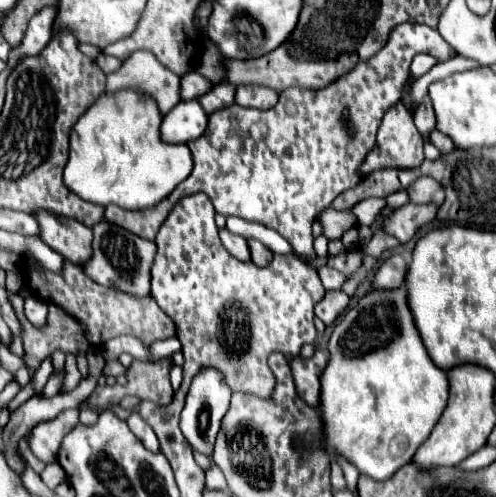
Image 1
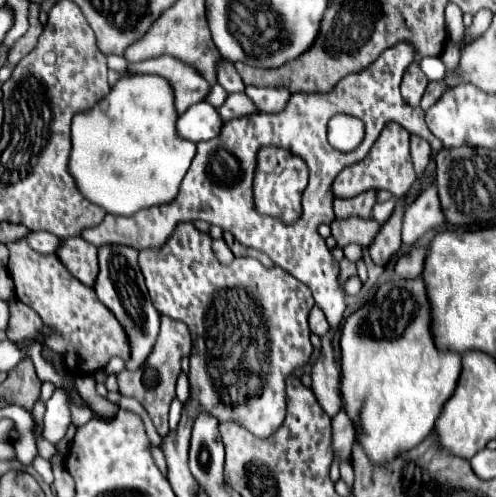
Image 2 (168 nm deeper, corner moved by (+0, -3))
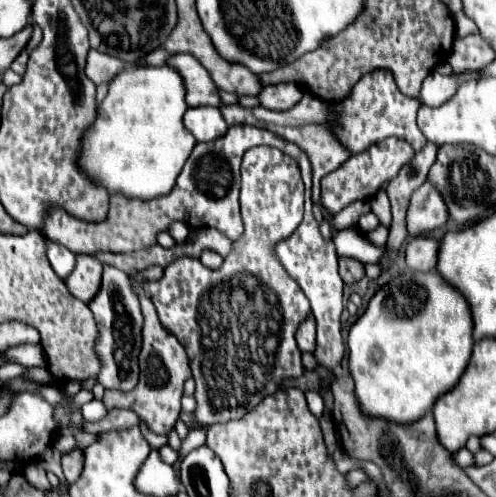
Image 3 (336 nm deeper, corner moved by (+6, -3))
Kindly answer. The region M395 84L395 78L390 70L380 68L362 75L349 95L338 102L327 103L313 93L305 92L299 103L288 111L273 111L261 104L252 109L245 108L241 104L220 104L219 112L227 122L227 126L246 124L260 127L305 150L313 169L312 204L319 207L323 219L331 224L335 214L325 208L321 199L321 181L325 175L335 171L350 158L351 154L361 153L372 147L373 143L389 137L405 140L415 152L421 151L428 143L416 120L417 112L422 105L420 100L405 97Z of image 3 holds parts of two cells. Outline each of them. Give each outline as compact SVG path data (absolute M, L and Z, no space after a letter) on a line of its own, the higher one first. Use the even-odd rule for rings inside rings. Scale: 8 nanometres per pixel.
M380 68L362 75L344 99L327 103L328 112L332 115L331 127L334 136L352 155L361 153L372 147L373 143L389 137L405 140L415 152L421 151L428 143L416 120L422 105L420 100L405 97L395 84L390 70Z
M305 92L303 98L296 106L289 108L288 111L273 111L266 109L261 104L250 108L245 108L241 104L220 104L219 112L227 122L227 126L246 124L249 126L260 127L273 134L277 134L289 142L297 144L302 150L306 151L312 164L312 204L319 207L323 219L331 224L335 214L328 211L321 199L321 181L325 175L335 171L344 161L350 158L351 152L345 149L341 143L337 142L334 136L332 125L332 115L328 112L328 104L317 98L313 93Z

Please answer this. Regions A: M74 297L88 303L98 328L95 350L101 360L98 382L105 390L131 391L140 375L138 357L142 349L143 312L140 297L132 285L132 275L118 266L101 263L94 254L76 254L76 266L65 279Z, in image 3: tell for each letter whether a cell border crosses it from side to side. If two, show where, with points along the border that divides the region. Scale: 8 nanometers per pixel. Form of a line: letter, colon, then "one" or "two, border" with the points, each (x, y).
A: two, border (102, 265), (100, 284), (88, 304)

